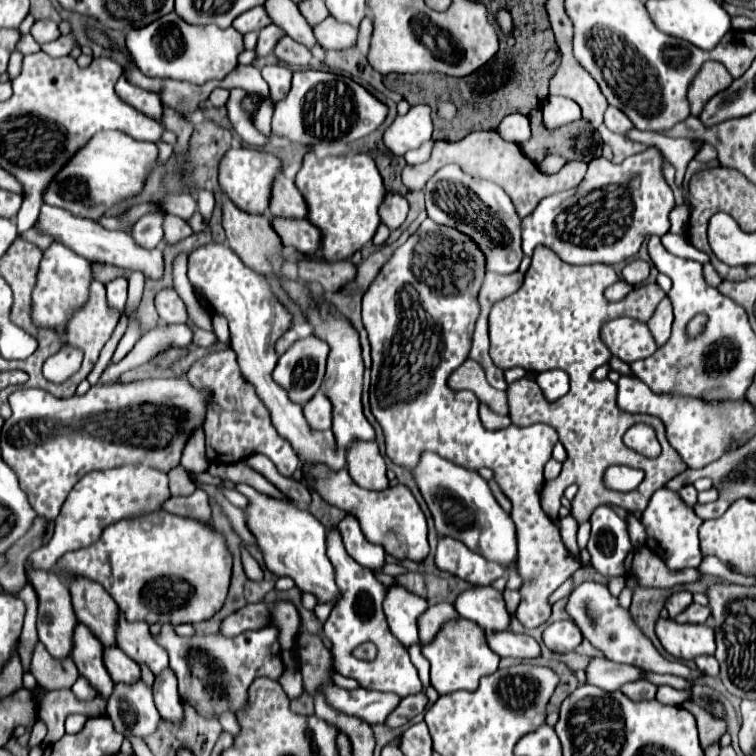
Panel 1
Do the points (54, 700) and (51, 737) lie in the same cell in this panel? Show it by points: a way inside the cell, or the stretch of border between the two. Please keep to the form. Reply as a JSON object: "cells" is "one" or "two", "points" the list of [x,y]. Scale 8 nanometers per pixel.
{"cells":"one","points":[[52,719]]}

